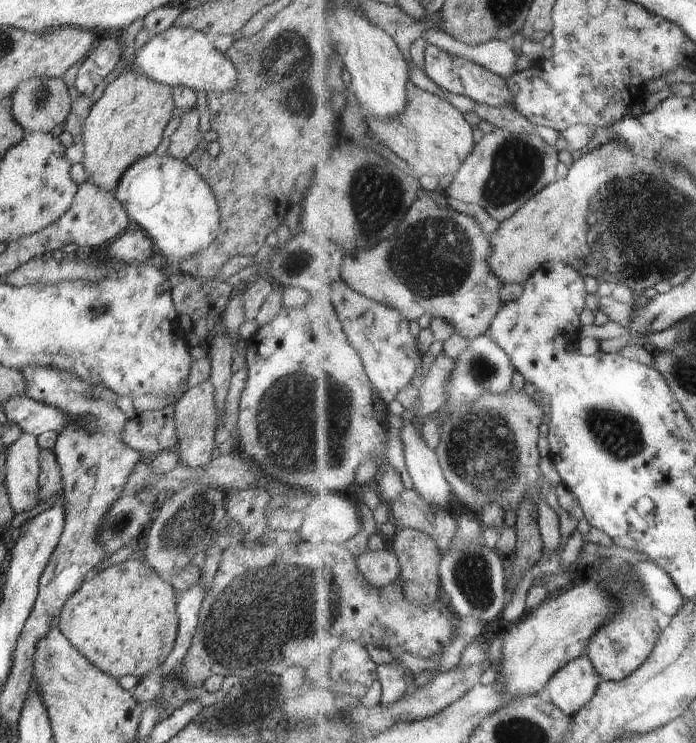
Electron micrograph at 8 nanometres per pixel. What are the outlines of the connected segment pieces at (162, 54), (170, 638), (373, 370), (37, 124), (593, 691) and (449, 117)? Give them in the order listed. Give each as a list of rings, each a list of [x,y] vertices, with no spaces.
[[[176,25],[149,38],[135,52],[131,68],[145,74],[150,80],[171,87],[188,87],[198,92],[229,91],[237,83],[236,67],[230,59],[216,50],[212,38],[196,29]]]
[[[135,555],[84,581],[64,603],[59,629],[88,662],[108,676],[119,679],[132,674],[142,680],[172,652],[178,630],[177,589]]]
[[[344,278],[332,284],[327,296],[335,304],[341,320],[344,320],[344,330],[362,355],[366,372],[374,386],[386,404],[394,402],[405,388],[414,384],[424,358],[418,346],[418,337],[414,336],[410,328],[410,319],[399,308],[368,298],[365,294],[358,294]]]
[[[36,77],[19,82],[13,90],[11,113],[26,132],[50,133],[56,124],[62,124],[72,104],[73,94],[62,78]]]
[[[584,654],[553,676],[553,680],[549,682],[552,702],[573,717],[597,696],[603,681],[593,660],[588,654]]]
[[[412,81],[409,82],[409,108],[398,117],[386,120],[370,118],[370,126],[384,138],[384,142],[388,142],[392,150],[396,150],[398,156],[408,162],[418,178],[424,174],[438,178],[444,174],[456,176],[477,146],[475,128],[466,120],[464,113],[448,99],[422,90]]]

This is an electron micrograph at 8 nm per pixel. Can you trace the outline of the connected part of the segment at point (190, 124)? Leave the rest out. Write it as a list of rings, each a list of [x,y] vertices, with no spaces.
[[[195,108],[181,112],[181,125],[169,138],[168,155],[184,160],[197,148],[200,139],[202,139],[199,120],[200,116]]]

